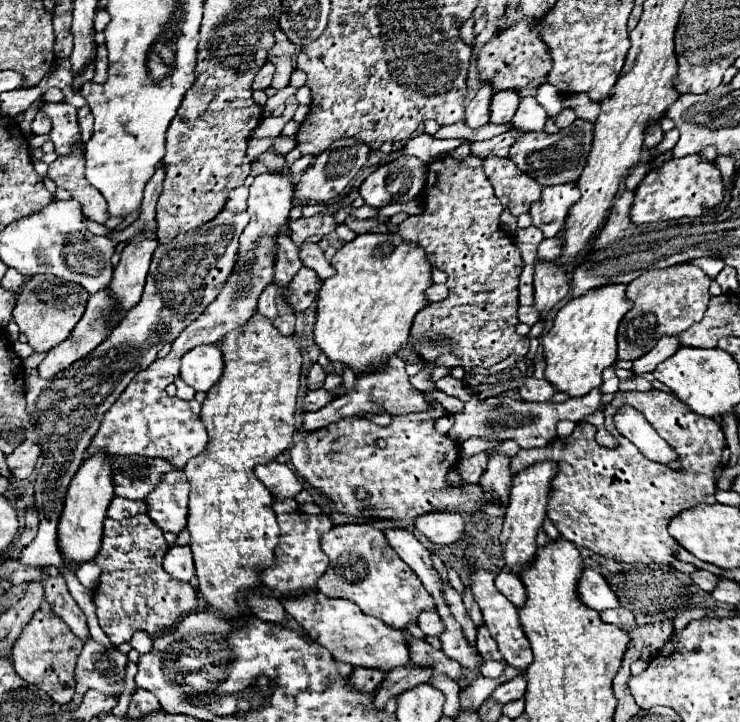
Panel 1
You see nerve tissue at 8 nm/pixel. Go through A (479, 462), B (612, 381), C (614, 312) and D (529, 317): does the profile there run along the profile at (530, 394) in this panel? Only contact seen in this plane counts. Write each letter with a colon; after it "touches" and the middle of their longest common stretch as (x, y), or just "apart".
A: apart
B: apart
C: touches (551, 384)
D: apart

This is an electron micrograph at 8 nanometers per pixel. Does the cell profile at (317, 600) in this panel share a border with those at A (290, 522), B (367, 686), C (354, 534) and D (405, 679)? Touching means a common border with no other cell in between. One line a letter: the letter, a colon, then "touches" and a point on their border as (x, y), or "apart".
A: touches (302, 592)
B: touches (370, 667)
C: touches (359, 608)
D: touches (398, 666)

